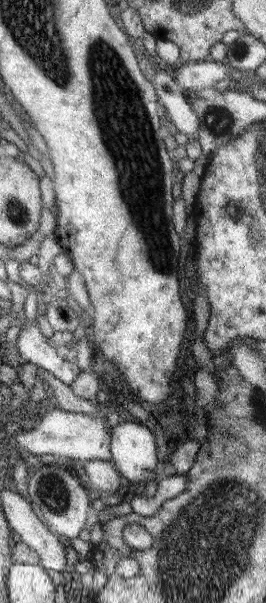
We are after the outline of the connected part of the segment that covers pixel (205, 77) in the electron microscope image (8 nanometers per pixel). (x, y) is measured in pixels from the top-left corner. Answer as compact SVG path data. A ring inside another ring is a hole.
M197 61L195 63L186 63L178 65L174 71L175 82L183 86L183 88L211 88L213 82L228 78L231 80L231 68L222 61Z

